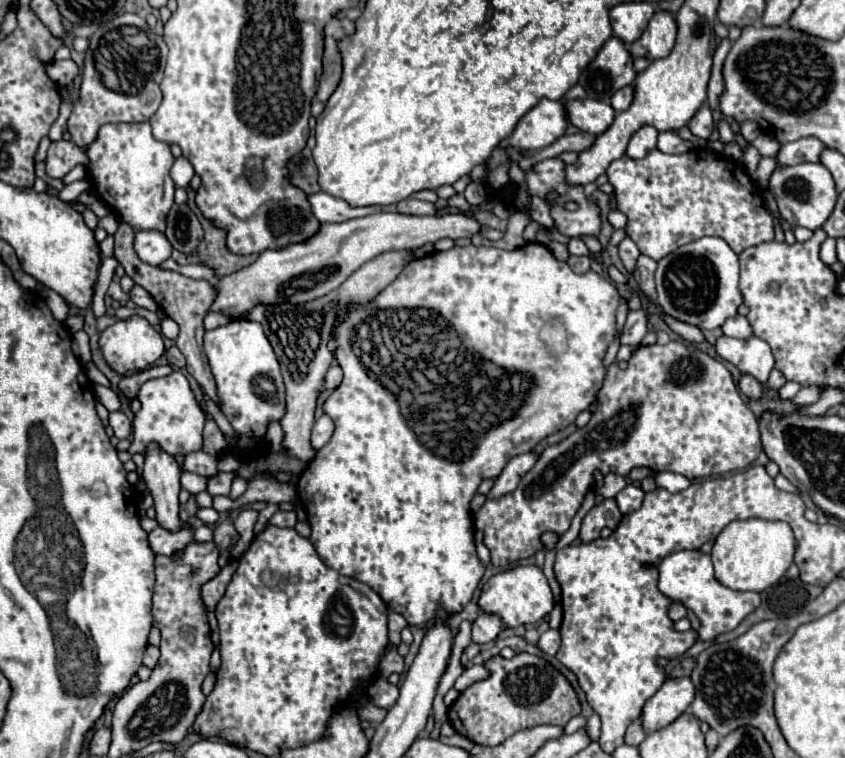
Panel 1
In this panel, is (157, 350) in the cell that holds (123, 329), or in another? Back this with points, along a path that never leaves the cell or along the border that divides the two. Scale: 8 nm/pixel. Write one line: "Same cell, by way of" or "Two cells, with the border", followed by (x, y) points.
Same cell, by way of (124, 336)

